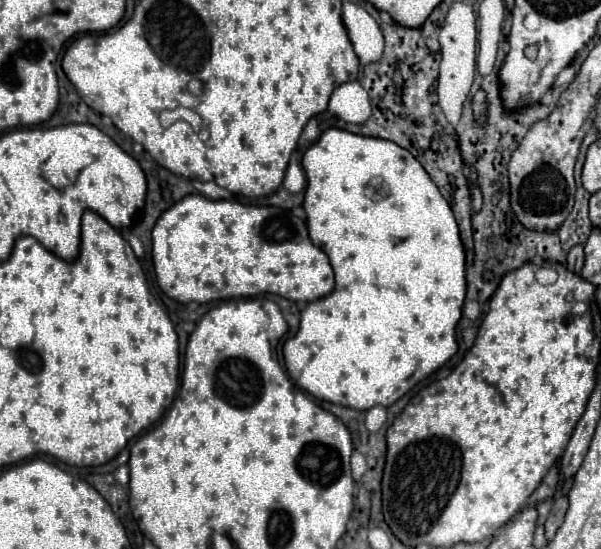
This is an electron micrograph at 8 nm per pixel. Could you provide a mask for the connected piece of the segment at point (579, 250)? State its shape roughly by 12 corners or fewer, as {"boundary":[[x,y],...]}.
{"boundary":[[583,246],[571,248],[567,268],[575,274],[583,268]]}

